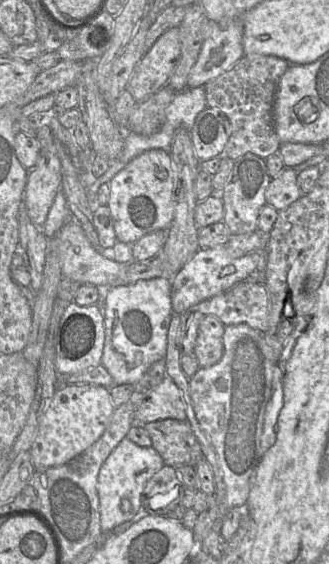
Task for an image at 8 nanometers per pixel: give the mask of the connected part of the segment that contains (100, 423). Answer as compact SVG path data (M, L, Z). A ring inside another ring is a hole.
M68 384L56 391L29 450L35 470L61 466L83 453L102 436L115 408L110 388L104 386Z

